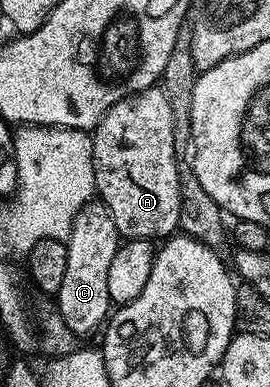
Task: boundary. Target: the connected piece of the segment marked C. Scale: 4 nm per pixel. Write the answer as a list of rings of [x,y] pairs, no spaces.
[[[102,202],[86,204],[73,222],[71,237],[67,245],[67,265],[65,279],[61,281],[61,290],[57,293],[59,308],[57,315],[76,337],[87,336],[95,327],[108,319],[113,305],[109,298],[109,266],[113,263],[113,254],[117,254],[121,237],[109,210]]]

